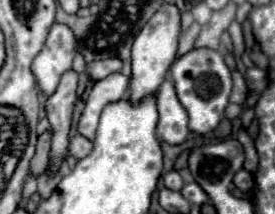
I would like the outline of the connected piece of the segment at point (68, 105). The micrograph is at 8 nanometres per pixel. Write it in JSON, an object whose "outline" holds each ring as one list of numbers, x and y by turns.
{"outline":[[69,70,63,74,57,92,49,96,45,104,47,120,51,124,51,136,53,136,49,164,47,164,49,174,57,174,61,168,61,162,67,156,67,142,69,142,71,124,73,124,75,100,77,100,77,72]]}

